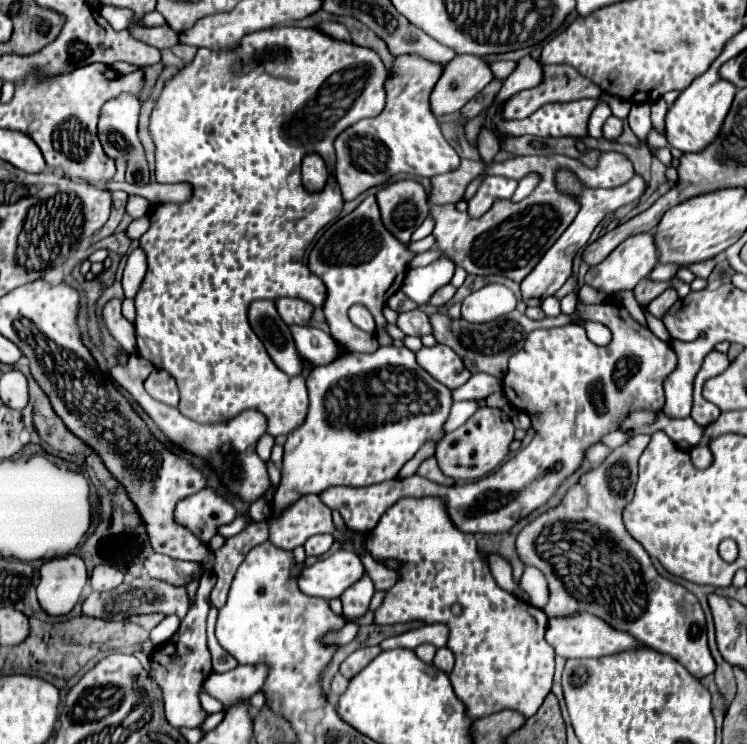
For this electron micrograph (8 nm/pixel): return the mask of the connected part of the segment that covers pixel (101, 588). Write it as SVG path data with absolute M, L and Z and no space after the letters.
M101 564L101 566L95 566L93 572L91 572L91 578L89 578L89 584L95 592L105 592L105 590L113 590L117 588L119 584L123 582L123 574L113 568L111 564Z

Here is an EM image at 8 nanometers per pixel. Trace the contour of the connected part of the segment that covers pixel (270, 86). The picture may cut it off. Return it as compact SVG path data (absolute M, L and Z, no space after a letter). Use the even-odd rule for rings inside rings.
M279 26L279 28L271 28L271 30L261 30L261 32L253 32L249 36L245 36L245 40L241 42L241 46L233 52L215 52L209 48L199 48L197 56L191 64L187 64L183 70L177 72L175 78L171 78L163 90L163 94L157 100L157 106L151 114L151 136L155 142L155 158L157 158L157 170L155 170L155 178L157 182L163 184L175 184L175 182L189 182L193 184L193 196L189 202L185 204L161 204L157 208L151 210L149 218L151 218L151 228L139 238L139 246L145 250L147 254L147 274L139 286L139 292L135 296L135 306L133 300L125 298L123 300L123 316L133 322L135 320L135 334L137 334L137 352L141 358L149 358L151 356L151 364L157 368L149 374L149 378L145 380L145 390L149 392L149 396L153 396L155 400L173 406L181 410L181 414L185 414L187 418L199 422L199 424L225 424L231 418L235 418L237 414L241 414L243 410L259 410L261 414L267 416L269 422L269 434L271 436L279 436L279 434L289 434L293 430L297 430L307 416L309 410L309 392L307 392L307 384L303 376L287 376L283 374L273 360L269 358L265 346L261 344L261 340L257 338L257 334L251 330L249 326L249 318L247 318L247 310L249 304L253 300L277 300L281 296L291 296L291 298L301 298L311 302L315 308L323 308L325 304L325 284L319 276L315 276L313 272L309 272L309 266L303 262L303 254L307 250L315 234L329 224L331 220L335 220L339 216L339 212L343 210L343 196L339 190L339 184L335 180L335 148L333 142L335 138L349 126L353 126L357 120L361 118L373 118L377 114L383 112L385 108L385 80L387 80L389 72L383 64L383 60L379 58L379 54L371 48L359 46L355 42L345 42L345 40L337 40L317 28L297 28L297 26ZM317 152L327 168L329 168L329 178L323 190L319 192L305 192L301 186L301 160L305 154Z

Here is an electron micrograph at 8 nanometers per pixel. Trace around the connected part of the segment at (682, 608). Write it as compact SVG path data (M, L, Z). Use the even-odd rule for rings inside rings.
M637 434L631 436L623 446L615 448L609 460L605 460L599 468L587 472L575 486L571 486L565 500L557 508L539 516L537 526L523 528L516 539L516 551L525 566L539 568L549 582L551 602L545 606L547 616L553 618L569 612L595 614L613 628L633 634L637 640L641 640L643 646L673 656L693 676L703 678L715 672L715 660L707 646L705 616L697 598L681 584L659 576L645 548L641 548L641 544L637 544L623 526L625 504L629 504L629 500L633 500L635 496L637 462L647 444L649 436Z

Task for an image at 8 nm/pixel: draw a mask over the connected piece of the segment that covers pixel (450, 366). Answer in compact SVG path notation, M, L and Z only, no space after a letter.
M437 344L433 348L421 348L417 352L417 362L435 380L439 380L451 390L463 386L471 376L463 360L449 346L443 346L443 344Z

